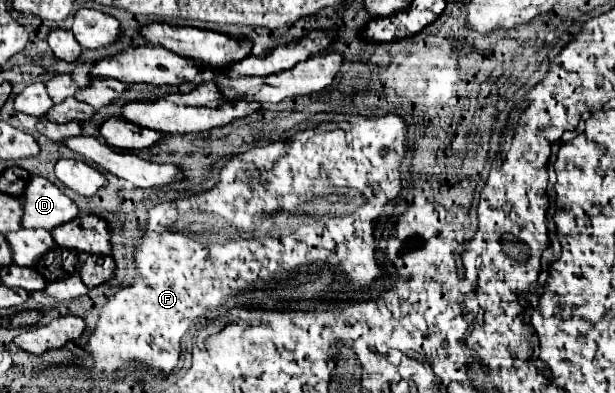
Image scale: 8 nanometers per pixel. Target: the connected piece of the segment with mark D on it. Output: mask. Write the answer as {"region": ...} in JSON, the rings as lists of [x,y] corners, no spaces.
{"region":[[[32,177],[24,191],[24,217],[26,229],[54,229],[80,215],[78,205],[62,193],[46,177]]]}

